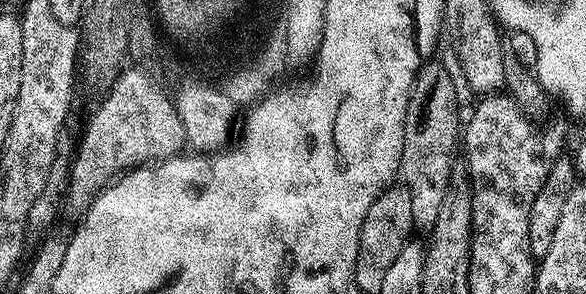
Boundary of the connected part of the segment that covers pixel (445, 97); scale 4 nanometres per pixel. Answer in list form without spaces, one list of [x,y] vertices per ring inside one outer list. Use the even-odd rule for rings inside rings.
[[[437,60],[426,61],[409,94],[399,171],[404,186],[411,192],[411,216],[418,231],[432,230],[439,216],[439,208],[447,193],[447,184],[455,165],[453,157],[459,154],[462,134],[463,114],[461,118],[457,111],[457,86],[447,67],[440,66]]]

